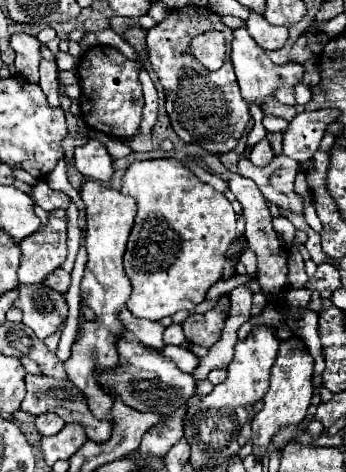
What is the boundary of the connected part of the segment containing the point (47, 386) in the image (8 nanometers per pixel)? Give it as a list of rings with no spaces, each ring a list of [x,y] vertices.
[[[27,374],[25,376],[25,386],[27,386],[27,394],[29,400],[23,400],[21,410],[29,412],[29,414],[43,414],[43,412],[53,412],[57,416],[61,416],[65,422],[75,422],[75,424],[83,424],[87,430],[87,438],[103,444],[109,440],[113,426],[109,424],[109,420],[97,420],[91,412],[89,406],[85,404],[85,396],[81,396],[81,392],[77,392],[77,388],[73,388],[71,380],[57,380],[57,378],[49,378],[43,374]]]

